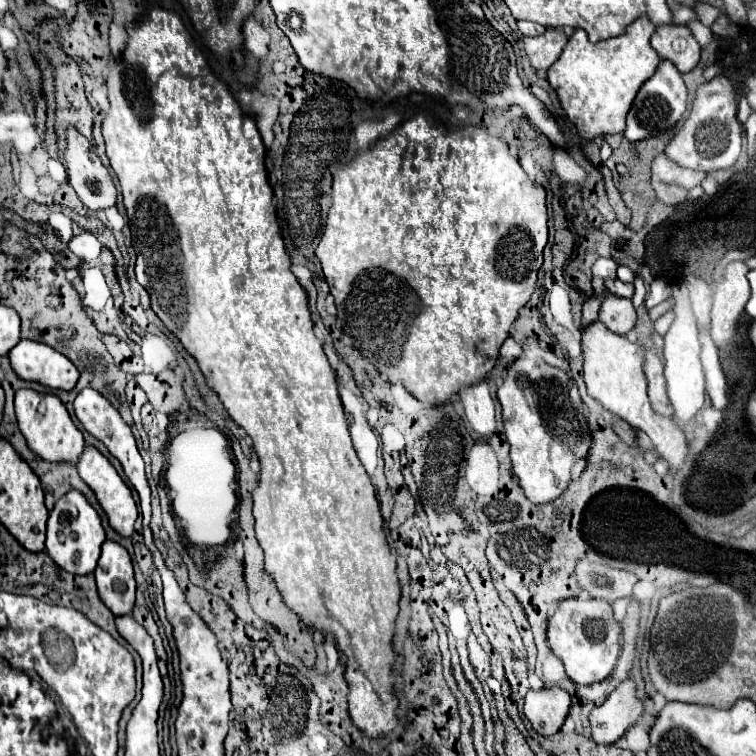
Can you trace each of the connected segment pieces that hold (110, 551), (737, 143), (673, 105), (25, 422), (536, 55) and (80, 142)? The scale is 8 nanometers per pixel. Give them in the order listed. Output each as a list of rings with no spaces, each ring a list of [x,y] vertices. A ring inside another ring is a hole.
[[[104,541],[102,557],[94,571],[100,599],[114,615],[126,615],[134,607],[134,567],[128,551],[116,541]]]
[[[718,75],[712,81],[706,81],[698,87],[694,107],[684,127],[674,135],[674,139],[666,147],[666,155],[682,167],[690,167],[696,171],[718,171],[730,169],[742,149],[742,125],[736,119],[736,93],[732,83]]]
[[[662,61],[658,65],[654,77],[650,77],[646,81],[646,85],[640,87],[640,91],[628,111],[626,131],[624,131],[626,139],[628,141],[642,141],[642,139],[656,137],[656,135],[662,135],[668,129],[672,129],[686,111],[686,97],[688,97],[688,91],[682,81],[680,71],[670,61]]]
[[[34,389],[16,391],[16,419],[22,435],[28,441],[28,447],[46,461],[78,461],[78,455],[84,451],[84,437],[70,419],[68,409],[54,393],[38,393]],[[40,407],[44,411],[40,411]]]
[[[546,29],[540,37],[526,37],[524,49],[534,69],[550,69],[550,65],[560,57],[568,37],[560,29]]]
[[[74,127],[66,129],[66,151],[64,151],[62,163],[68,173],[68,183],[74,187],[76,195],[82,199],[82,203],[88,209],[98,211],[98,209],[104,209],[104,207],[110,207],[116,203],[114,181],[112,181],[108,169],[102,165],[98,153],[96,153],[96,147],[86,137],[82,137],[82,133],[78,133],[78,129],[74,129]]]

